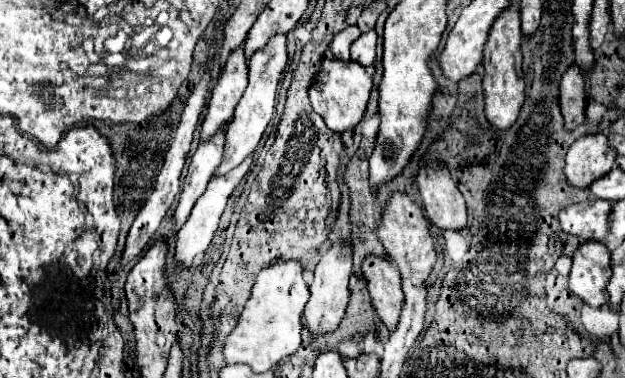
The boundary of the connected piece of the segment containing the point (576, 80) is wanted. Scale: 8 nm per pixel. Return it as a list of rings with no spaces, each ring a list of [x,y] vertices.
[[[573,64],[561,78],[559,86],[559,106],[561,114],[565,118],[565,128],[573,130],[583,124],[585,120],[585,80],[581,76],[581,70]]]

